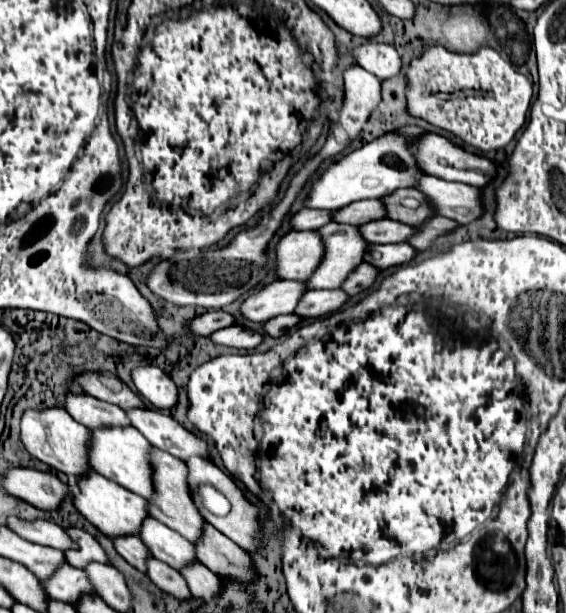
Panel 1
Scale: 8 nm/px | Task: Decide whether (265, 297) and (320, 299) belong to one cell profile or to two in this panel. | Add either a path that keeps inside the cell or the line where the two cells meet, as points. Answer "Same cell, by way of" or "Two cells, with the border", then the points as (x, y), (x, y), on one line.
Two cells, with the border (294, 313), (294, 310), (296, 309), (296, 306), (298, 305), (298, 302), (300, 301), (302, 294), (304, 294), (304, 292), (306, 292), (307, 289)

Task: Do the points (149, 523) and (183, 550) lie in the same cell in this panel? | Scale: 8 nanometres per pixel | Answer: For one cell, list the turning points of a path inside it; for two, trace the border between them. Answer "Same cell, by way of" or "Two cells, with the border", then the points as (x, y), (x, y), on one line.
Same cell, by way of (166, 539)

